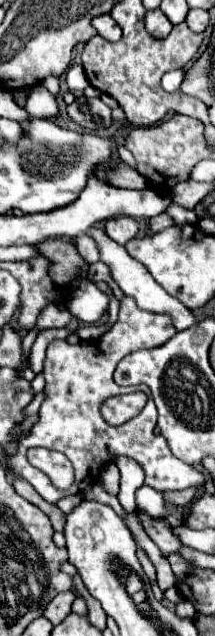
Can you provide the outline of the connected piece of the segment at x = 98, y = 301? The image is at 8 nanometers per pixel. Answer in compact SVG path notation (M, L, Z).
M73 281L71 295L67 299L67 311L79 321L91 325L97 323L109 307L109 295L101 291L93 281Z

